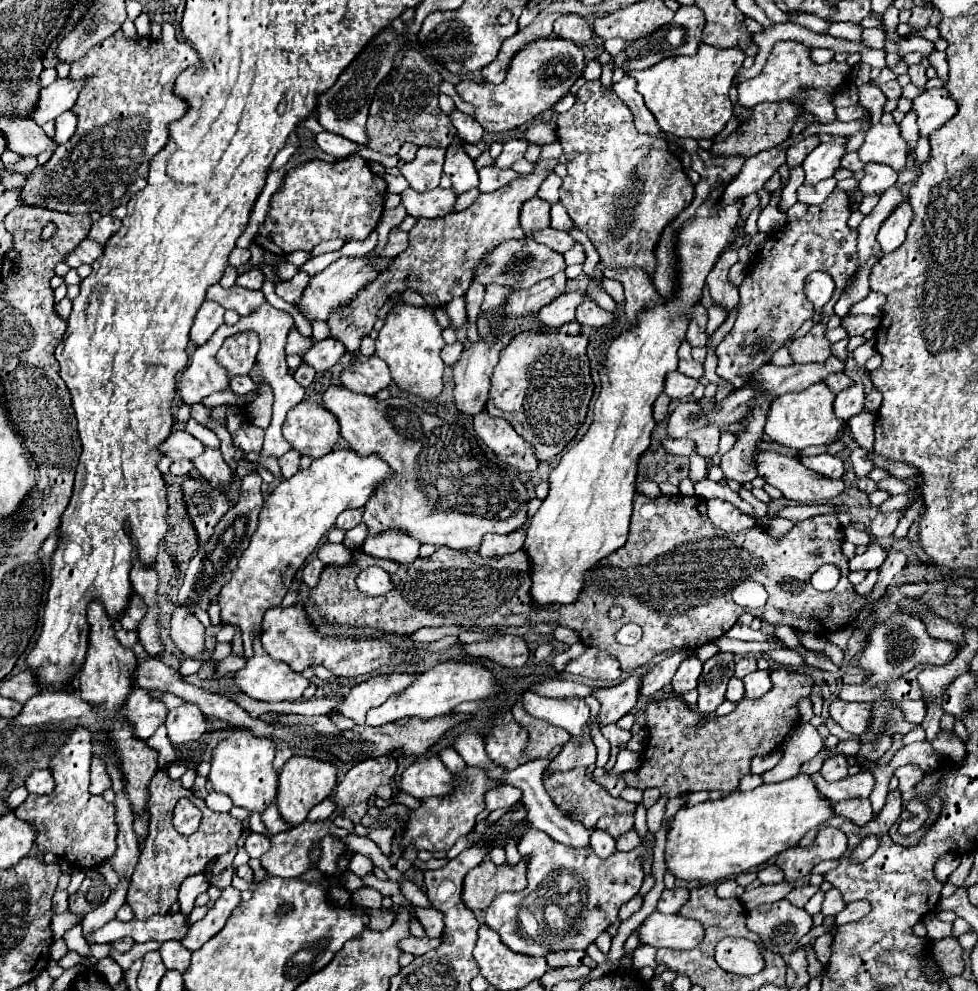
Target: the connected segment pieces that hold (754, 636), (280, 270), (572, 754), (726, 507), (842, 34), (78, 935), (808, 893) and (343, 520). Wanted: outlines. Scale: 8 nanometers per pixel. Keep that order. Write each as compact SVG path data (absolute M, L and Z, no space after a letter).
M735 624L731 630L725 632L727 638L735 638L735 640L757 640L757 642L767 642L769 638L773 638L773 634L763 634L763 632L755 632L749 626L741 626Z
M275 256L275 260L277 260L277 274L281 280L291 280L299 272L299 268L293 266L285 256Z
M587 722L587 728L583 728L583 744L575 744L575 740L569 740L563 744L563 750L551 760L547 766L547 772L565 772L571 768L587 768L595 762L597 748L591 740L591 722Z
M707 500L707 514L711 522L725 532L739 532L743 528L755 526L755 518L743 514L739 508L731 506L725 500Z
M833 22L829 26L827 34L835 36L835 38L843 38L843 40L851 40L851 42L861 44L863 42L861 32L863 32L863 28L859 24L853 24L853 22Z
M80 924L74 926L69 931L67 931L63 936L63 939L69 950L75 951L80 955L86 955L87 957L89 957L89 966L93 966L93 964L97 962L97 960L93 958L93 955L91 954L91 951L89 949L89 945L82 935L82 927Z
M803 884L803 886L797 886L797 888L793 888L785 898L793 904L793 906L799 906L799 908L803 908L807 902L809 902L809 898L817 892L819 888L815 888L815 886L811 886L811 884Z
M355 508L355 510L345 510L337 516L337 522L335 522L335 528L341 528L341 530L351 530L355 528L359 522L361 522L361 514L363 514L363 508Z

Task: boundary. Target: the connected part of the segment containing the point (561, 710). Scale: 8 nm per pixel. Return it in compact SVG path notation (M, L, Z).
M525 692L521 696L521 704L531 716L565 728L571 736L579 736L583 724L589 720L589 706L583 698L543 698L533 692Z

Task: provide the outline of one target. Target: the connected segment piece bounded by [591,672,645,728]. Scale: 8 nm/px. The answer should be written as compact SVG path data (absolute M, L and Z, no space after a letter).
M645 672L631 674L627 680L623 680L617 686L593 688L591 696L597 698L601 704L599 718L597 718L599 728L603 728L611 722L617 722L621 716L625 716L633 710L633 706L637 704L637 698L639 698L639 684L641 684L643 676L645 676Z

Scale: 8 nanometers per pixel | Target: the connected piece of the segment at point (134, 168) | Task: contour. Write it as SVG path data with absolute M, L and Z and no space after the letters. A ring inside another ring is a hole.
M163 24L161 40L125 40L119 30L115 36L109 36L109 40L103 40L103 44L91 48L83 60L75 60L75 64L71 64L69 78L89 78L73 106L73 112L79 116L79 126L73 138L59 146L45 166L39 166L31 176L27 176L27 182L21 188L21 202L69 214L107 214L117 206L125 206L131 196L145 186L151 158L161 152L169 140L169 124L187 114L187 102L175 96L173 86L177 76L197 62L199 54L195 48L183 38L177 38L171 24Z

